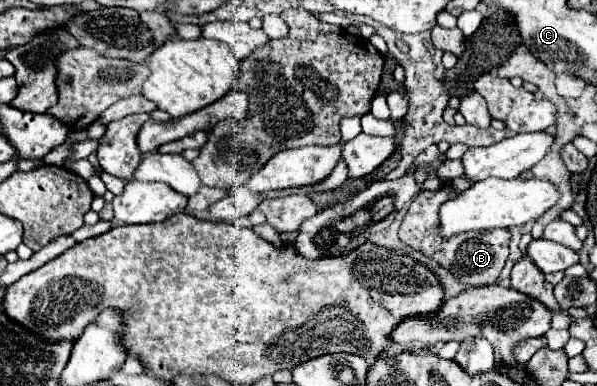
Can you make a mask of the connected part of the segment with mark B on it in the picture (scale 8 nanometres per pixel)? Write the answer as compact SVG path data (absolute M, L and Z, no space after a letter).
M444 185L438 191L424 191L420 193L408 213L404 215L404 221L400 225L400 241L404 245L410 245L412 249L420 251L422 255L430 257L432 261L444 265L460 283L468 287L484 287L484 285L494 285L498 281L498 275L508 259L508 241L510 233L508 229L490 229L490 231L480 231L480 233L462 233L452 239L442 239L438 233L438 207L456 197L456 193Z

